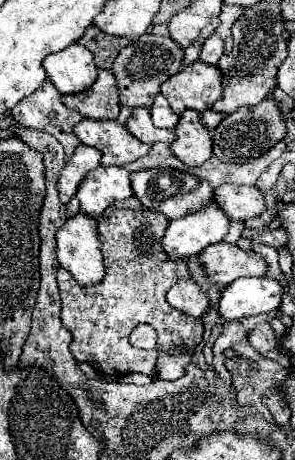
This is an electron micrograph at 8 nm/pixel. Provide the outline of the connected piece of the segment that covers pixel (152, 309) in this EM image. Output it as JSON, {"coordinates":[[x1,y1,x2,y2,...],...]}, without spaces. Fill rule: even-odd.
{"coordinates":[[129,198,125,202,115,202,97,218,97,238,101,240,101,254,103,254,103,264,105,264,105,272,107,272,105,280,99,282,99,286,79,286,71,278,71,274,67,274,67,270,59,270,57,284,59,284,61,304,63,304,61,306,61,322,73,336,69,350,77,362,87,362,99,374,125,376,129,372,141,372,141,374,147,374,154,379,155,360,157,360,160,351,172,353,176,346,181,346,193,354,195,352,193,348,197,344,201,344,203,322,181,312,181,310,171,308,165,300,167,290,175,282,189,278,187,260,163,258,163,254,159,254,159,242,161,242,163,230,167,226,169,226,169,222,167,222,167,218,163,218,163,214,143,210,143,206,139,206,137,198],[137,324,151,324,155,328,158,348,139,350,139,348,133,348,129,344,129,334]]}

